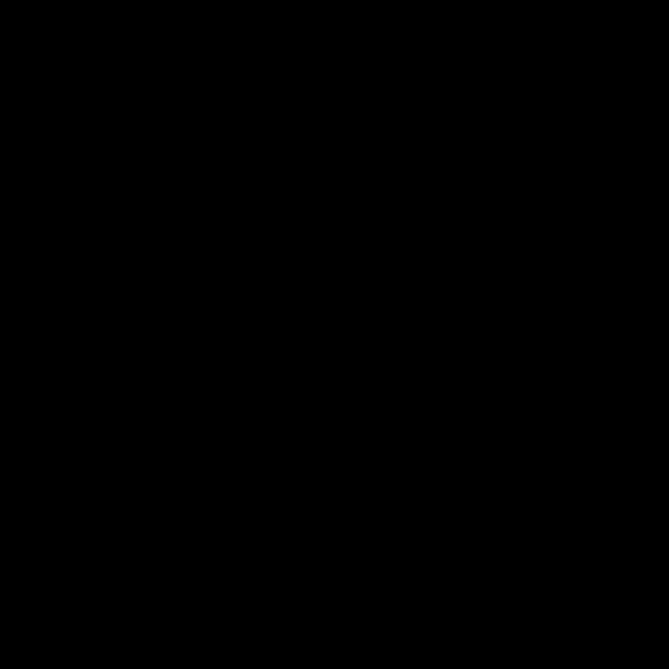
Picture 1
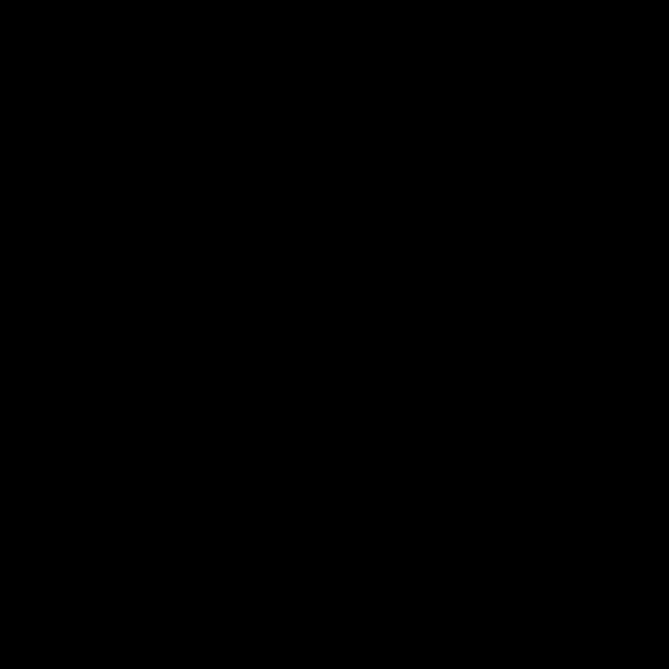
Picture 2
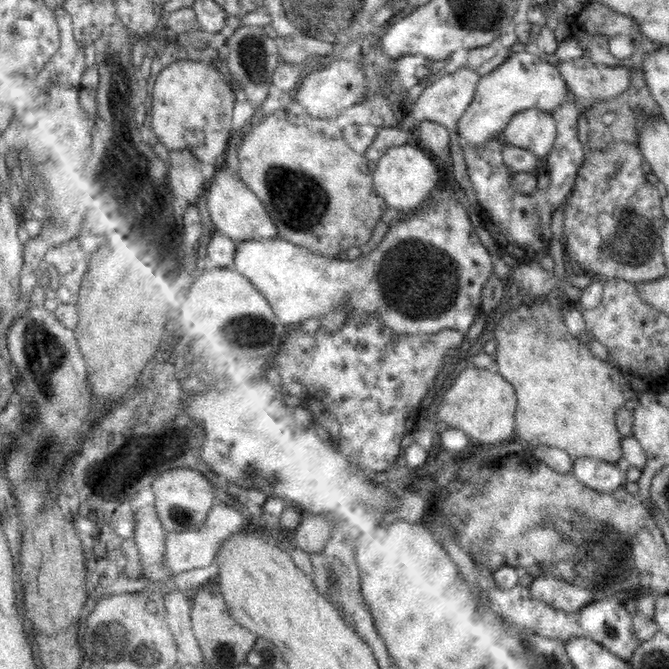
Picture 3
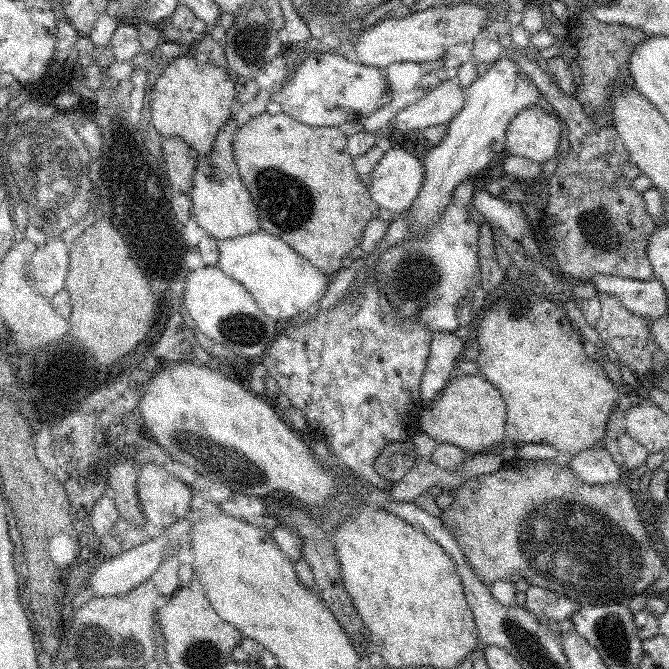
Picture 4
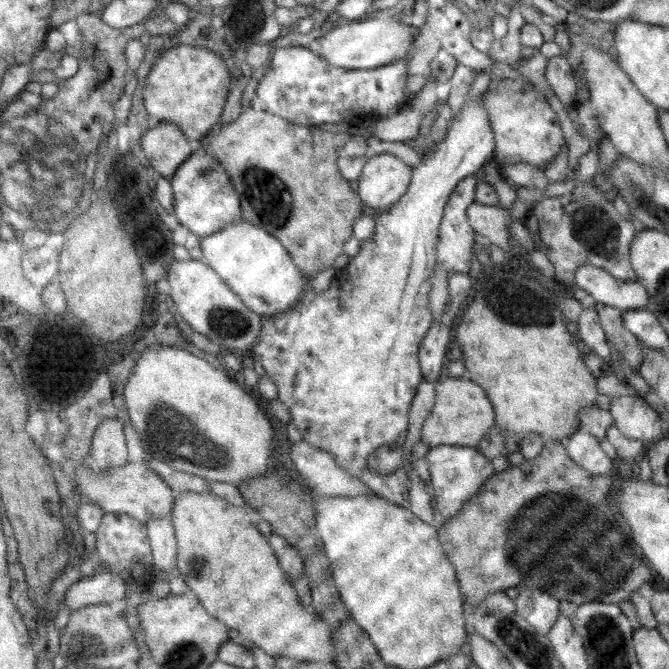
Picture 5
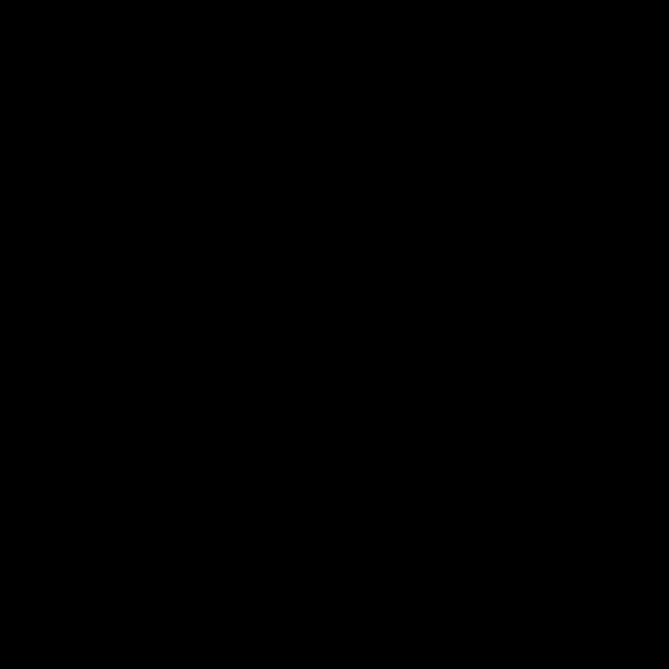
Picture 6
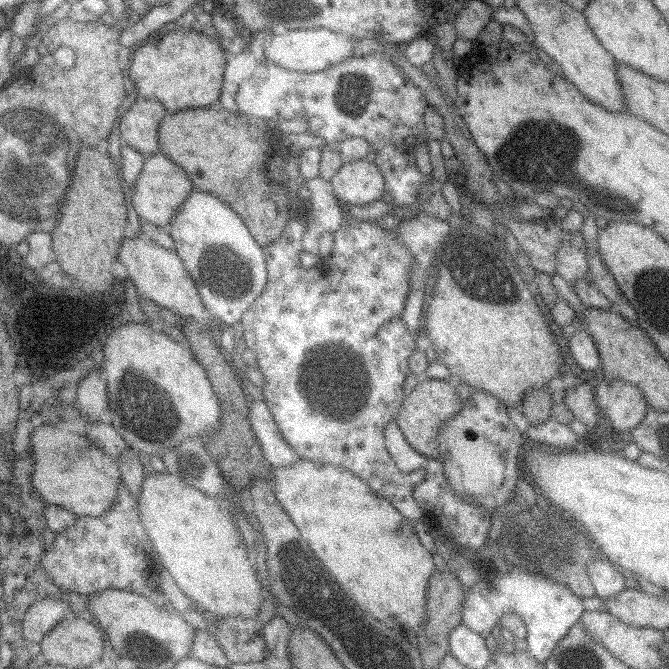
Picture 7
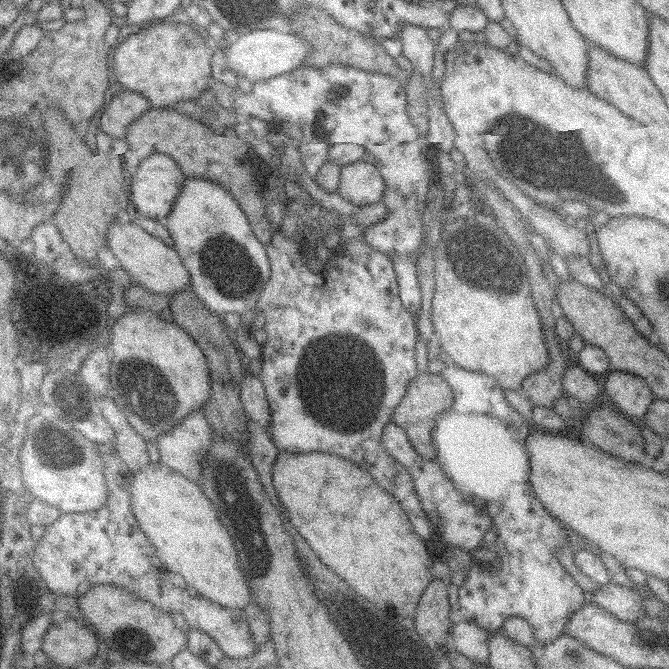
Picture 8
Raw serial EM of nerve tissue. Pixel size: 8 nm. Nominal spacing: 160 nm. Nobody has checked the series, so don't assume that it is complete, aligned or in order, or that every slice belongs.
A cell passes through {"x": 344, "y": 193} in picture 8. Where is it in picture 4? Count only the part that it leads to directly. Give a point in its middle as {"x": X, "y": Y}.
{"x": 394, "y": 184}

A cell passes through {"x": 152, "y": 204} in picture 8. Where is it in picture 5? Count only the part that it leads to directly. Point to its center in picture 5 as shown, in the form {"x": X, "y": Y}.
{"x": 207, "y": 201}

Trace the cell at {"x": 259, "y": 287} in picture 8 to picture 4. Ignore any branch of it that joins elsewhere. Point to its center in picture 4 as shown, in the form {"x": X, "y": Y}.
{"x": 285, "y": 286}

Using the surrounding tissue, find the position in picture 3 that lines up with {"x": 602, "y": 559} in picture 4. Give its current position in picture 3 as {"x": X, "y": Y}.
{"x": 598, "y": 554}

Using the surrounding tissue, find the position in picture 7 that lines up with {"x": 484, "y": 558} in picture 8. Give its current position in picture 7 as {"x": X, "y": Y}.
{"x": 472, "y": 560}

